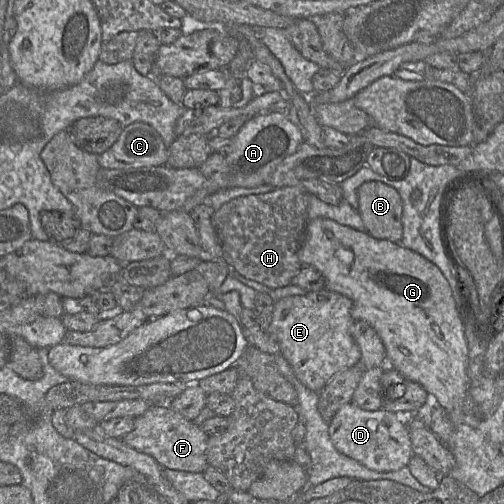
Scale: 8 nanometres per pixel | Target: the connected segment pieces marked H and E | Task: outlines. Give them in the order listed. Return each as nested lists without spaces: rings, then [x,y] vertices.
[[[301,186],[238,197],[223,204],[211,218],[223,260],[237,273],[273,290],[290,285],[303,267],[298,257],[308,223],[309,193]]]
[[[327,288],[307,292],[302,296],[285,297],[274,303],[269,332],[276,337],[280,353],[291,365],[296,377],[310,390],[320,393],[337,373],[360,364],[360,348],[351,334],[351,327],[355,322],[352,317],[352,308],[353,303],[348,297]]]

